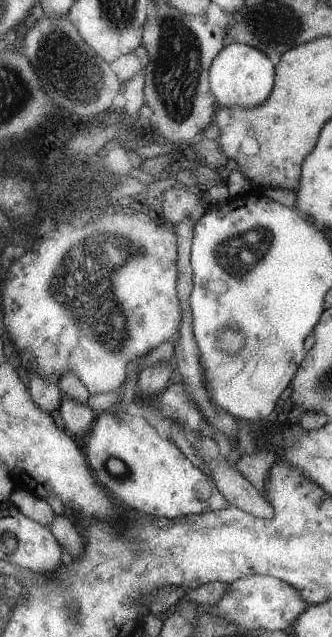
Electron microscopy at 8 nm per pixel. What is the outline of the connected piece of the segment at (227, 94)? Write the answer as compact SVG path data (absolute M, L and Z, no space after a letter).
M226 43L225 48L214 58L209 69L211 93L219 106L237 105L238 107L254 108L261 105L271 92L273 77L273 64L262 51L245 44Z

